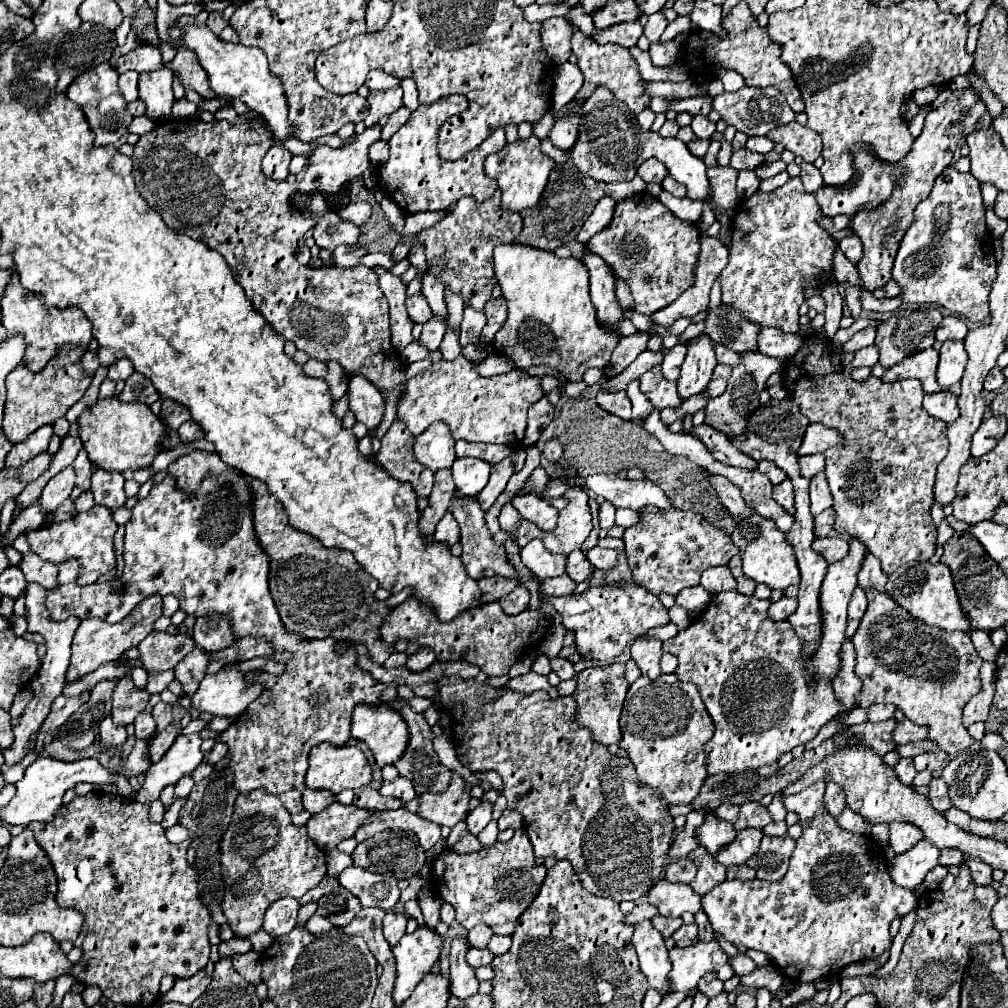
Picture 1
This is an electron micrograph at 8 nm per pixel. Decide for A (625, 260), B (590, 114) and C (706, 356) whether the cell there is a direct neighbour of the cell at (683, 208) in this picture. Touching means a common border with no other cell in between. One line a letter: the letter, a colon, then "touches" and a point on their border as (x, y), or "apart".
A: touches (674, 213)
B: touches (702, 204)
C: apart

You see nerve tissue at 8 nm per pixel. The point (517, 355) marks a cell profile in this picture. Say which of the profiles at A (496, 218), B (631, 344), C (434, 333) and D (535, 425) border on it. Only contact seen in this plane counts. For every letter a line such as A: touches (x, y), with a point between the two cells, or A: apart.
A: touches (493, 258)
B: touches (612, 353)
C: apart
D: apart

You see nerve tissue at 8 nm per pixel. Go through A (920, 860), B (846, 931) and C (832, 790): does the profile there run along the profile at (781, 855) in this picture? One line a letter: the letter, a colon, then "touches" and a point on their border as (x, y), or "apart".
A: apart
B: touches (785, 872)
C: apart

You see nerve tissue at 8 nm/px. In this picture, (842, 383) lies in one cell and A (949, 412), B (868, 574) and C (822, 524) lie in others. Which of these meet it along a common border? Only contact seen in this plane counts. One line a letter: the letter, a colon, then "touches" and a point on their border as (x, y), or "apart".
A: touches (929, 413)
B: touches (879, 561)
C: touches (834, 516)

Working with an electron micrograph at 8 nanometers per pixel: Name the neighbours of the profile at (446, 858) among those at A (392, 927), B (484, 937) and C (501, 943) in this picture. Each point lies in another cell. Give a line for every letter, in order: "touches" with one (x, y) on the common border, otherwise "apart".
A: apart
B: touches (483, 923)
C: touches (502, 935)

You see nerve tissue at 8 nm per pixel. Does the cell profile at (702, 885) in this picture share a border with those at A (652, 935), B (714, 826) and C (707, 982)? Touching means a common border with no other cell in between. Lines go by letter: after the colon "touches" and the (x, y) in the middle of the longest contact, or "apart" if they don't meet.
A: apart
B: touches (706, 849)
C: apart

